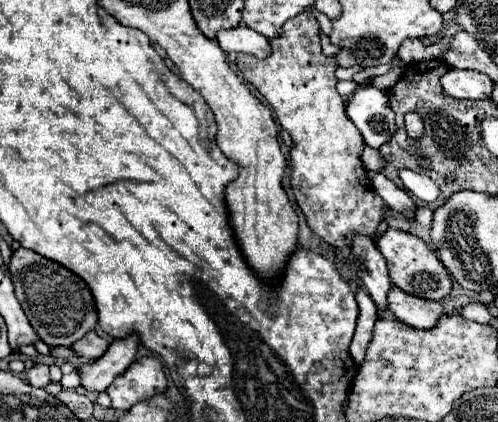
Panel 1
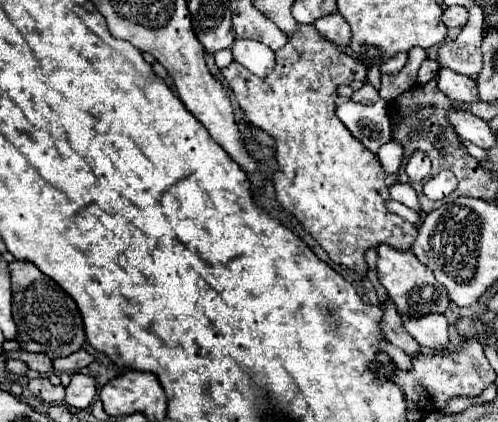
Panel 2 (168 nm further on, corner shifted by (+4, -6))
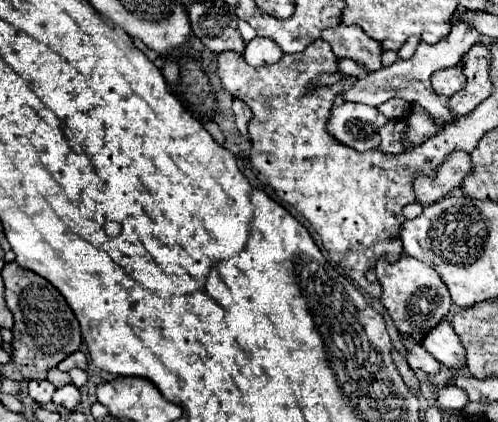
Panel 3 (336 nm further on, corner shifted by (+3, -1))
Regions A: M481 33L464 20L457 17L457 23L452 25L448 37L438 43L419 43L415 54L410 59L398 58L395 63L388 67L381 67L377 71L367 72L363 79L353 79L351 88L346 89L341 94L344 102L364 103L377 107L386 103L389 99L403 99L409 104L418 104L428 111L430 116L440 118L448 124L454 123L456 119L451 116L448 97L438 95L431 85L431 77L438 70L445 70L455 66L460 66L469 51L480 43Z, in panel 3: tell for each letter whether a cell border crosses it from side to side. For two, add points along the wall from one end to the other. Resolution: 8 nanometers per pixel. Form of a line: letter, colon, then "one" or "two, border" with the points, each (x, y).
A: one

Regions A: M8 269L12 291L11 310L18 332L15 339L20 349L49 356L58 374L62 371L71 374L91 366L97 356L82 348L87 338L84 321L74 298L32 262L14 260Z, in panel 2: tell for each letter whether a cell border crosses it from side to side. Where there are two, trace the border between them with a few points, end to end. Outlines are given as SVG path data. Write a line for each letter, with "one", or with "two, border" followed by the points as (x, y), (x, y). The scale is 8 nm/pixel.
A: two, border (81, 348), (66, 355), (52, 360)

